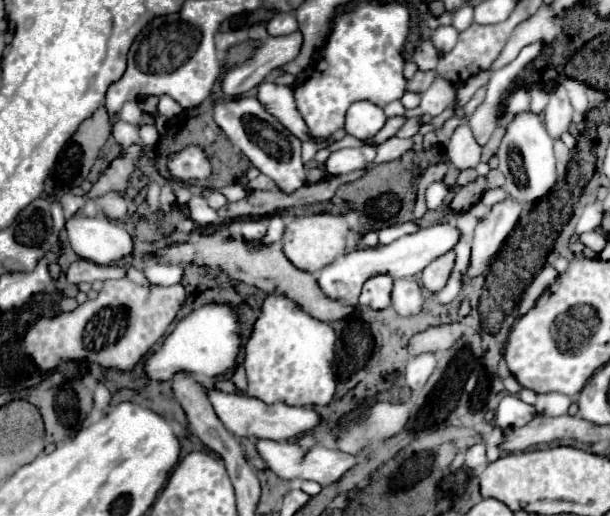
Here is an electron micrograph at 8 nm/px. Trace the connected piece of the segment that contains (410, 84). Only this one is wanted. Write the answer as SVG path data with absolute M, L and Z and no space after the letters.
M417 71L415 77L407 81L407 89L413 93L423 93L433 83L435 77L437 77L435 71Z

